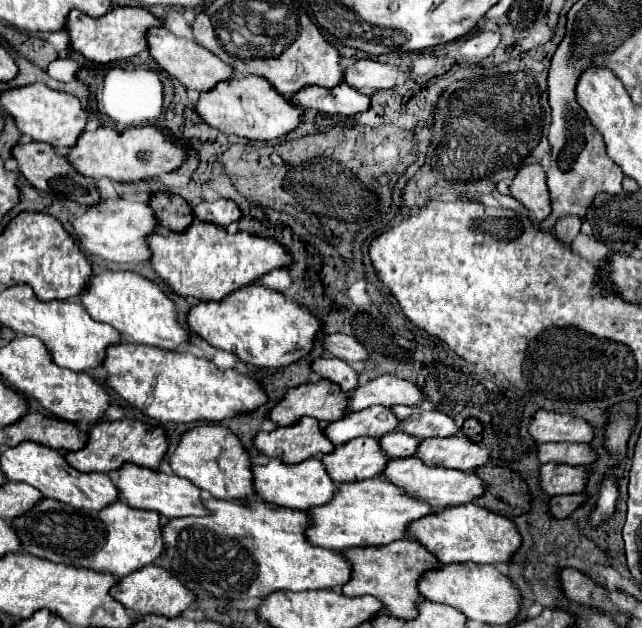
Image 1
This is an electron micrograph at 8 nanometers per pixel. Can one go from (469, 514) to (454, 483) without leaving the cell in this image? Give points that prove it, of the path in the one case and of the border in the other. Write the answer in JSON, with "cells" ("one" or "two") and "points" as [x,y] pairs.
{"cells":"two","points":[[441,510],[447,509],[448,507],[464,506],[468,503],[475,502]]}

